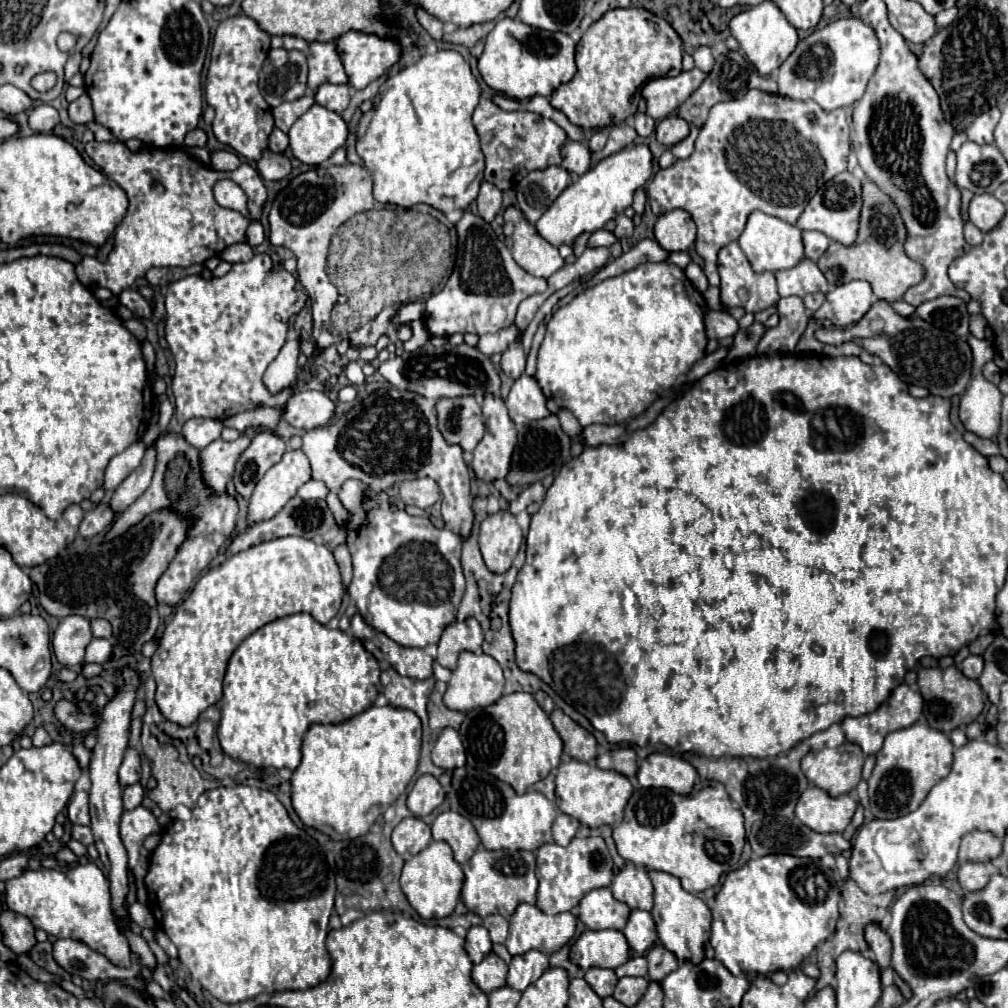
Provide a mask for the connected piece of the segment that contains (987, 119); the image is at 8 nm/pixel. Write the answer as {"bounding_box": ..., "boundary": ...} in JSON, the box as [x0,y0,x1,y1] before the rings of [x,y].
{"bounding_box":[967,109,999,145],"boundary":[[[989,109],[987,113],[981,113],[973,125],[967,129],[967,137],[973,141],[973,143],[979,143],[979,145],[991,145],[993,143],[993,129],[995,125],[999,123],[999,109]]]}

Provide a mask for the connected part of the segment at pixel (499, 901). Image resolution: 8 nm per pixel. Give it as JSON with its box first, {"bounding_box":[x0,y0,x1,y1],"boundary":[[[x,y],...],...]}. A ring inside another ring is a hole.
{"bounding_box":[461,851,537,917],"boundary":[[[477,851],[467,865],[463,865],[465,881],[461,899],[469,911],[479,917],[503,915],[511,917],[519,903],[535,903],[537,877],[535,877],[535,855],[531,851]]]}

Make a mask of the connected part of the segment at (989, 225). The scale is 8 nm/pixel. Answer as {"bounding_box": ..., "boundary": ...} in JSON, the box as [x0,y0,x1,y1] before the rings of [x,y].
{"bounding_box":[969,193,1007,233],"boundary":[[[989,193],[975,195],[969,203],[969,221],[975,227],[979,227],[983,233],[993,231],[1005,217],[1005,213],[1007,213],[1007,207]]]}

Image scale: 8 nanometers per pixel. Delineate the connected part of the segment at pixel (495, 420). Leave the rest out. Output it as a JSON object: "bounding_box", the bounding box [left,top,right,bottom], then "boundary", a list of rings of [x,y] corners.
{"bounding_box":[471,397,517,483],"boundary":[[[485,397],[483,423],[485,423],[485,435],[473,451],[471,469],[475,471],[477,479],[481,479],[485,483],[493,483],[497,479],[505,479],[511,471],[511,455],[513,455],[513,449],[517,443],[517,431],[515,431],[515,425],[507,413],[505,401],[501,397]]]}

